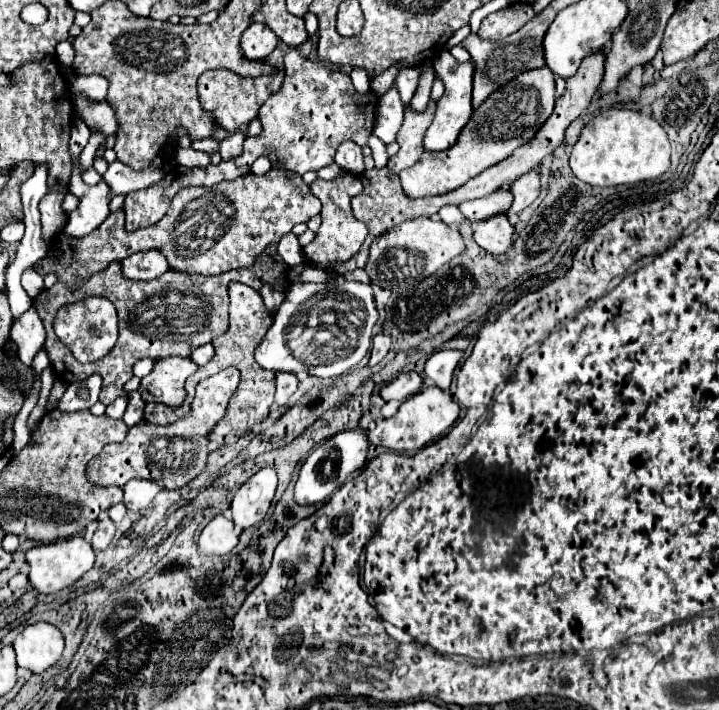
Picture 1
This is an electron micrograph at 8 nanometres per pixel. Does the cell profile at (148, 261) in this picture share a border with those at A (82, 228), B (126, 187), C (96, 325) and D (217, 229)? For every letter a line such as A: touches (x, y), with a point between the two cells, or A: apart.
A: apart
B: apart
C: apart
D: touches (149, 249)

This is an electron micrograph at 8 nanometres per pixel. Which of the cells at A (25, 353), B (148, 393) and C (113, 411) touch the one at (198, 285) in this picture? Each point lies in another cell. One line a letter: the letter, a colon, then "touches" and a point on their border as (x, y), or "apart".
A: touches (43, 324)
B: touches (173, 355)
C: touches (116, 399)

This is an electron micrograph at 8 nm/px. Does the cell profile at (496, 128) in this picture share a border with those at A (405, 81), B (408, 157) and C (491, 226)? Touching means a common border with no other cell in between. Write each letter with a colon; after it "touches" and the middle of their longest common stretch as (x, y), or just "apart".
A: apart
B: touches (413, 164)
C: apart

